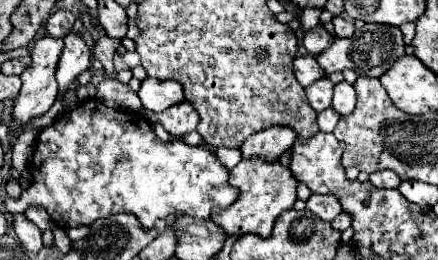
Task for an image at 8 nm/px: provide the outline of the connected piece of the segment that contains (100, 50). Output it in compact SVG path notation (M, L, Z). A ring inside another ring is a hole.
M109 37L109 39L97 39L97 41L95 41L95 45L93 45L93 49L91 49L93 57L95 57L95 59L99 59L99 61L103 63L105 73L107 73L107 77L109 77L109 79L115 79L113 55L115 55L115 51L117 51L119 43L121 43L121 41L111 39L111 37Z

